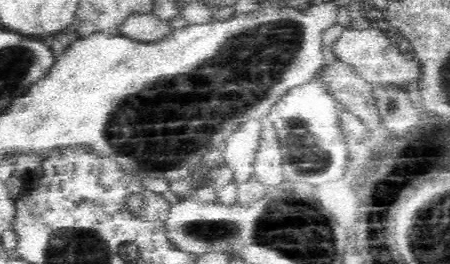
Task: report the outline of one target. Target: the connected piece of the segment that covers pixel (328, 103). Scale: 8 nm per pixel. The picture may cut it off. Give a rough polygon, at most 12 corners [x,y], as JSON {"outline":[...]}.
{"outline":[[316,77],[272,105],[278,133],[304,125],[330,161],[346,163],[336,99]]}

